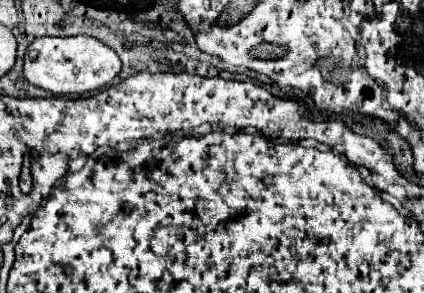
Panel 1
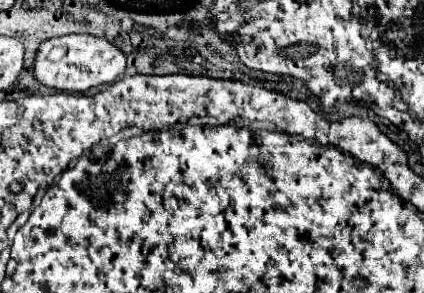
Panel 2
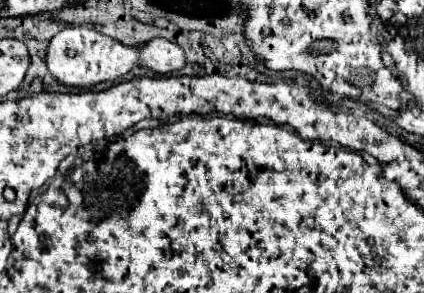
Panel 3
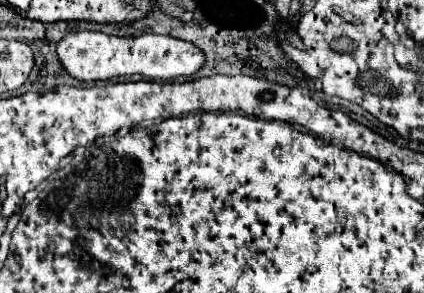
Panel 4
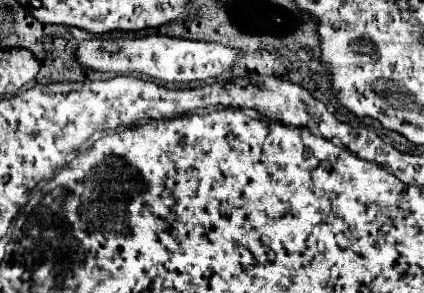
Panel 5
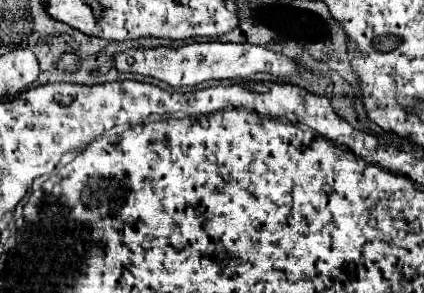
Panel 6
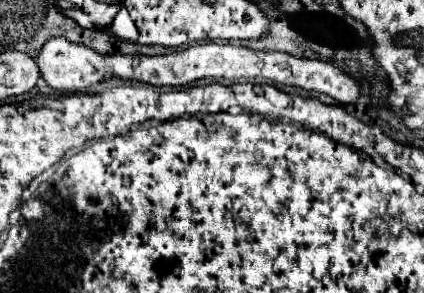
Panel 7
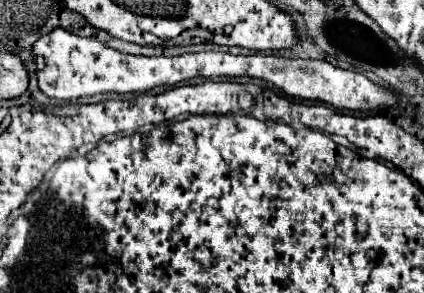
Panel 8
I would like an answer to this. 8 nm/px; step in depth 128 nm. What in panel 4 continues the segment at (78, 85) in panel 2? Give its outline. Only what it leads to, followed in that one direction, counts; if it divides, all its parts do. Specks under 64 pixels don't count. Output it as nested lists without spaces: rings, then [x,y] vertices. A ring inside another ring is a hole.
[[[74,32],[66,36],[58,44],[58,58],[64,64],[66,72],[78,80],[110,80],[116,76],[146,76],[156,80],[174,80],[180,76],[196,74],[204,62],[204,52],[192,42],[158,36],[158,34],[142,34],[136,38],[108,36],[102,32]]]

